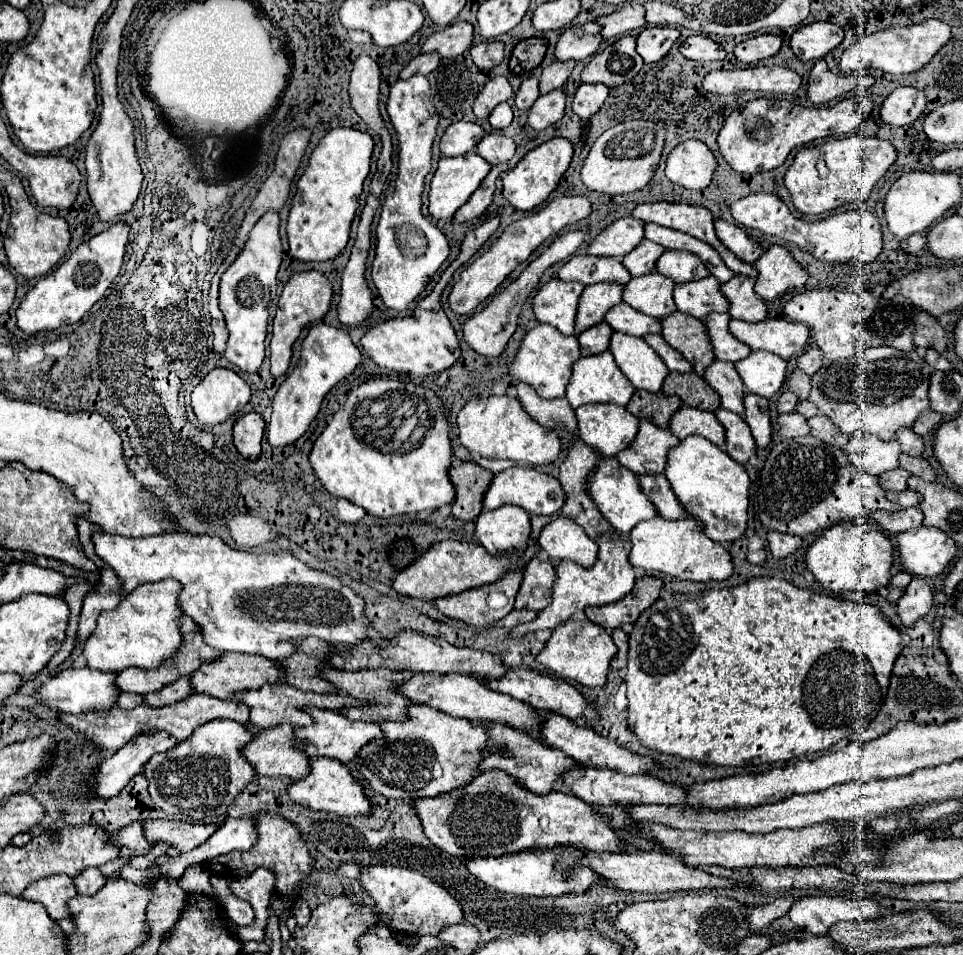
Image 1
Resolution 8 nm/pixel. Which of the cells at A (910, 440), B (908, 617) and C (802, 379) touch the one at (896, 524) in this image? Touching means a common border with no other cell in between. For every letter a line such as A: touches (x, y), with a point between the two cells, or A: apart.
A: apart
B: apart
C: apart

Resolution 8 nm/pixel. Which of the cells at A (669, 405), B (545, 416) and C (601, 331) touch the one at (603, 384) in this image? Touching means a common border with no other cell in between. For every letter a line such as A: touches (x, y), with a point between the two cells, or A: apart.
A: touches (631, 398)
B: touches (569, 404)
C: touches (594, 354)

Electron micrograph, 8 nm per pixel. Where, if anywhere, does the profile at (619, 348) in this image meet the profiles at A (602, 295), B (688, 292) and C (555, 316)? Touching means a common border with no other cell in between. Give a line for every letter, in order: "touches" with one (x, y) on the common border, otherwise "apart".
A: apart
B: apart
C: apart

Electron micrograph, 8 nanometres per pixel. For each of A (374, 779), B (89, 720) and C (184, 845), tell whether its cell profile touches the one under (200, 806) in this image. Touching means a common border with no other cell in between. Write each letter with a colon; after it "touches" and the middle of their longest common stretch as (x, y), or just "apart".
A: apart
B: touches (215, 719)
C: touches (203, 822)

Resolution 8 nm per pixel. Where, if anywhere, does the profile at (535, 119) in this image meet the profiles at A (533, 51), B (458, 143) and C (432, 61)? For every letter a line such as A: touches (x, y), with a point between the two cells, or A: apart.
A: apart
B: apart
C: apart

